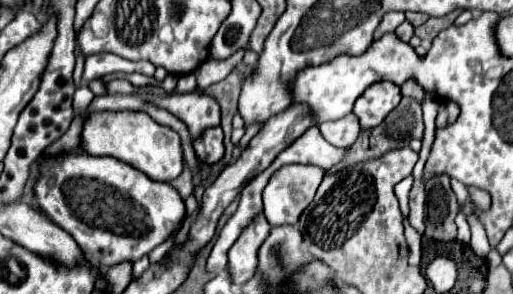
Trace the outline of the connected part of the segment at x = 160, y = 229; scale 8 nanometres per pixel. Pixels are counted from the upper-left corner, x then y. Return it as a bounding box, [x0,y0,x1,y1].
[33,153,185,267]

